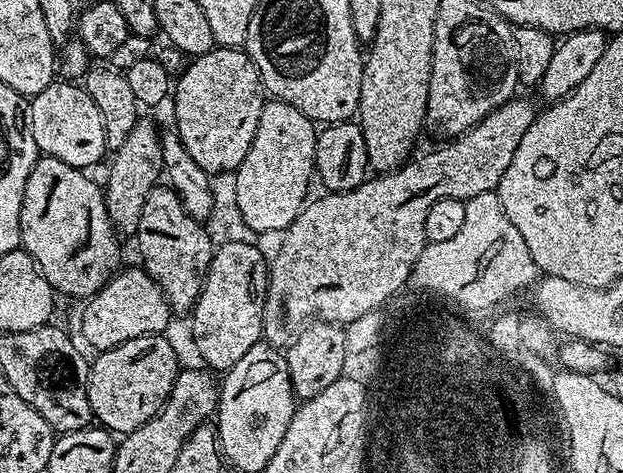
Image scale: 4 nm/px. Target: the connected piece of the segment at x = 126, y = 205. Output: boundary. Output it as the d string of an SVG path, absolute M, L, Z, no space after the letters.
M139 119L136 127L120 143L120 147L113 150L114 162L110 165L110 174L104 180L104 192L106 195L106 210L110 216L115 230L119 234L137 234L140 227L140 215L144 215L144 202L148 199L148 191L152 191L159 184L163 176L162 164L162 139L160 129L146 119Z

